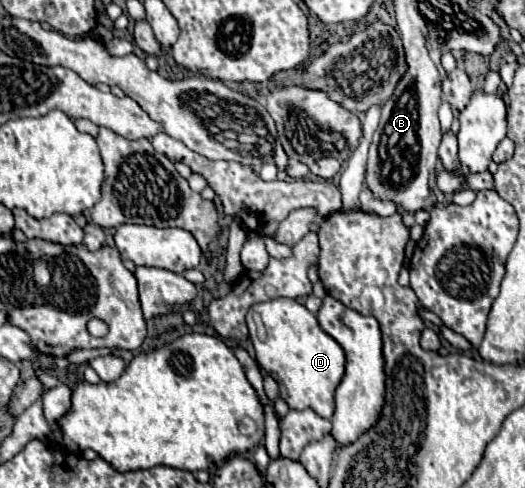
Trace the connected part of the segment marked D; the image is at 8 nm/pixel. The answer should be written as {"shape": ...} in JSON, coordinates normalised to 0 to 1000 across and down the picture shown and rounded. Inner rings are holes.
{"shape":[[[524,611],[474,631],[470,672],[486,709],[490,742],[531,787],[535,816],[550,836],[596,836],[608,852],[630,857],[638,840],[634,807],[657,762],[657,721],[623,680],[611,676],[604,652],[566,615]],[[497,668],[505,689],[497,689]]]}

